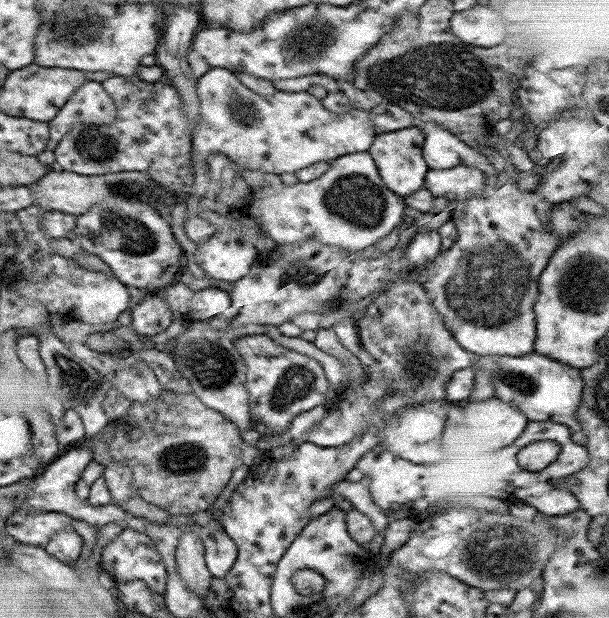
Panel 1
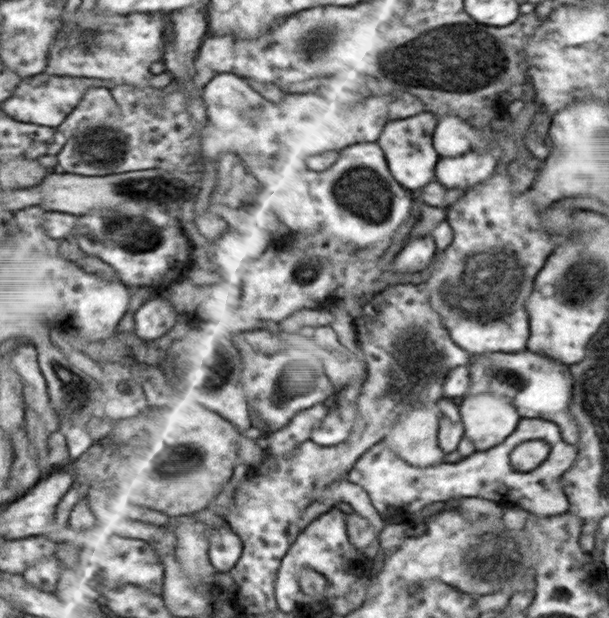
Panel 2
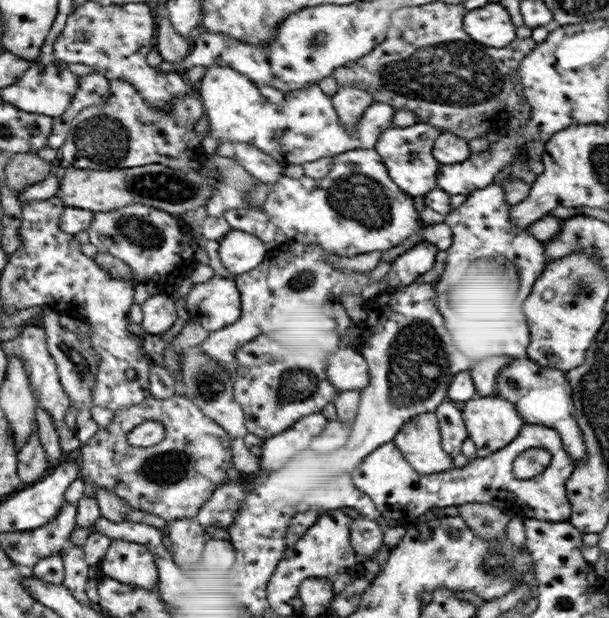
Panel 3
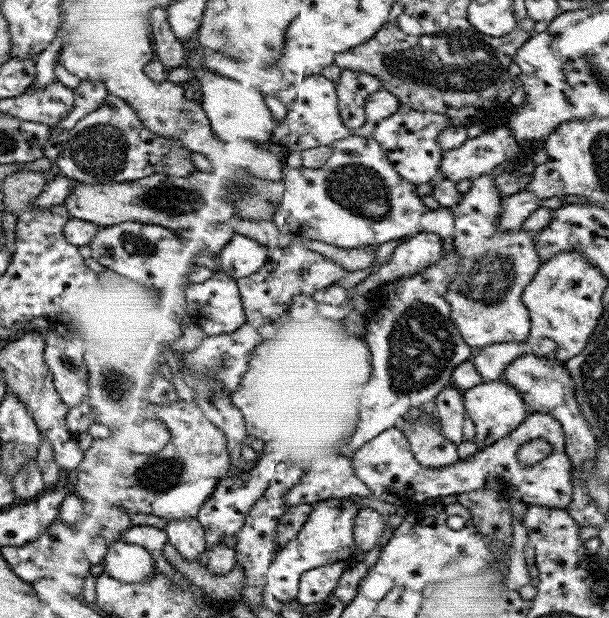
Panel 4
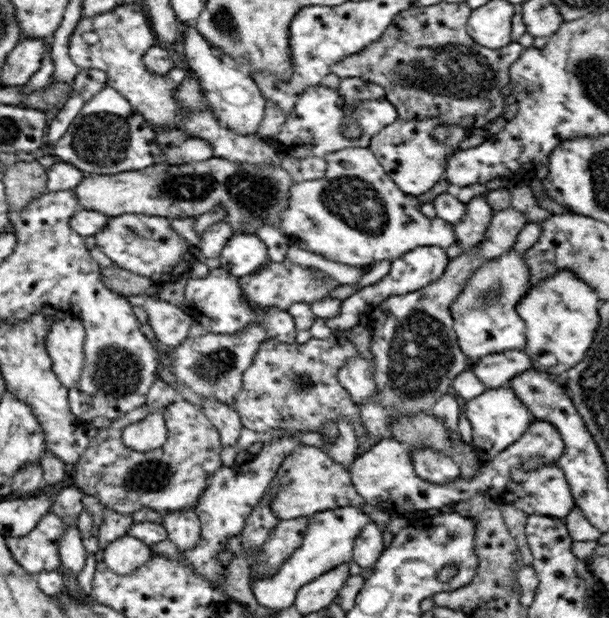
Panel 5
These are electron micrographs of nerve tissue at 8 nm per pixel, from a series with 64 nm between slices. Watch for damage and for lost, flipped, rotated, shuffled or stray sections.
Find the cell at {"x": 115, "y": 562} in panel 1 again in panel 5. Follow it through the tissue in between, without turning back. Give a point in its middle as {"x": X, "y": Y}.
{"x": 125, "y": 555}

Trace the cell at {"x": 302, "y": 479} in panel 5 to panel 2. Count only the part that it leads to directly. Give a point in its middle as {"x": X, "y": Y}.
{"x": 343, "y": 490}

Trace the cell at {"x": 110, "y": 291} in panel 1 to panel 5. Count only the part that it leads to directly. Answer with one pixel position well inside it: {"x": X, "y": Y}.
{"x": 50, "y": 267}

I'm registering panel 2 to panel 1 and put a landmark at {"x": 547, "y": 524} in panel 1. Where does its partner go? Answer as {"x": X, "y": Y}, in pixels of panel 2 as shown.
{"x": 540, "y": 527}

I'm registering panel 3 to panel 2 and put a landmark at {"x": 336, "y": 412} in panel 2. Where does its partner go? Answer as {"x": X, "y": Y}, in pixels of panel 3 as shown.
{"x": 336, "y": 417}

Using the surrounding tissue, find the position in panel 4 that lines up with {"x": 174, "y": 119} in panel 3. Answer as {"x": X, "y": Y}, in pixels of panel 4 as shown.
{"x": 173, "y": 130}

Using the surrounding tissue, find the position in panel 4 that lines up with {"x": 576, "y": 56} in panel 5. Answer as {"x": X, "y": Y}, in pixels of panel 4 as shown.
{"x": 577, "y": 45}

